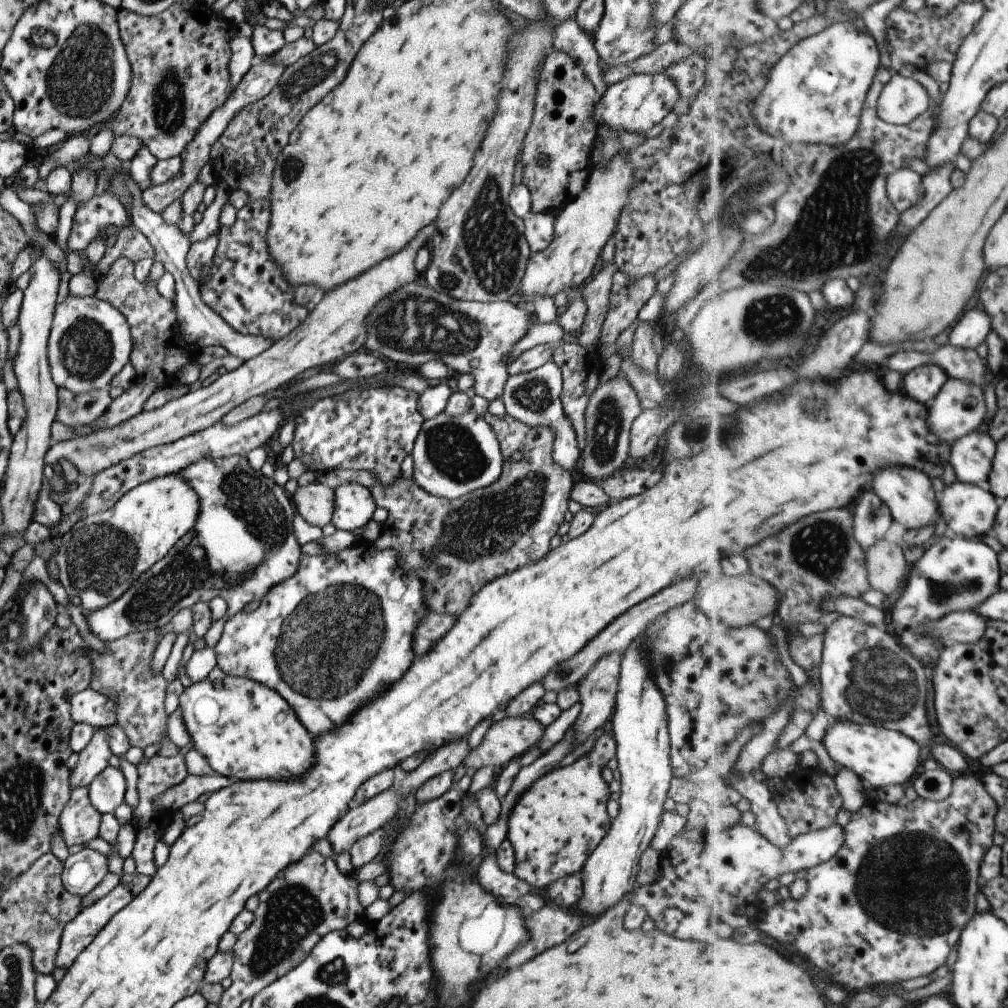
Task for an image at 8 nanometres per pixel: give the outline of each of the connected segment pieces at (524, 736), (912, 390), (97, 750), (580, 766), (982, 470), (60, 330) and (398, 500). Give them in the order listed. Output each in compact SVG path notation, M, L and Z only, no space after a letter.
M504 718L490 726L482 743L470 752L460 764L462 767L476 768L502 766L504 768L513 759L521 758L532 750L545 733L534 718Z
M932 364L932 366L922 366L918 370L914 370L910 376L906 376L906 392L908 396L912 396L914 400L922 402L922 404L932 404L932 400L936 400L946 383L952 378L944 368L940 368L940 364Z
M104 727L94 732L89 744L79 754L80 760L69 779L71 789L88 787L109 766L108 761L113 754Z
M607 729L598 736L592 750L580 756L576 762L564 768L556 768L536 780L515 803L508 820L507 840L515 855L513 874L532 888L548 888L554 882L581 873L585 863L602 843L611 828L611 818L607 814L607 802L611 792L609 784L602 778L602 771L612 758L616 757L617 743Z
M972 433L954 444L952 466L957 480L964 484L989 487L997 455L994 437Z
M69 295L62 304L55 304L47 358L57 389L64 388L73 394L108 389L112 379L129 363L132 350L128 321L109 302L96 296L74 298Z
M489 412L484 414L483 418L489 423L489 426L494 430L494 433L497 435L497 440L499 441L499 446L504 457L512 455L516 450L522 450L524 452L523 460L519 462L510 462L506 460L502 475L498 478L497 482L494 482L491 486L488 486L484 489L476 490L471 494L462 496L457 500L447 500L441 497L436 497L430 494L427 494L422 488L419 488L413 480L405 480L401 476L397 479L397 482L390 487L382 487L376 480L375 477L367 471L356 471L356 470L338 470L338 471L329 471L326 474L320 474L317 478L317 481L321 484L327 485L329 488L332 488L336 491L342 484L347 483L357 483L365 488L370 490L372 497L374 498L375 504L378 507L384 508L385 512L385 521L382 523L382 532L378 539L373 542L373 546L376 549L382 550L392 550L396 552L397 558L399 559L399 566L403 571L403 576L408 579L418 579L421 581L423 592L425 596L423 597L423 604L428 611L439 613L439 614L452 614L456 616L458 612L462 612L462 608L466 608L470 596L474 596L474 592L478 592L478 588L482 588L484 584L488 584L490 580L494 580L496 576L502 576L506 572L512 572L514 568L526 564L526 560L538 561L544 556L548 555L550 549L550 543L552 538L557 534L559 526L563 523L564 520L569 519L569 502L571 500L571 491L575 487L577 475L566 470L566 468L561 468L553 460L553 445L555 442L555 435L552 430L548 428L533 428L511 418L508 414L504 419L498 419L496 416L493 416Z

